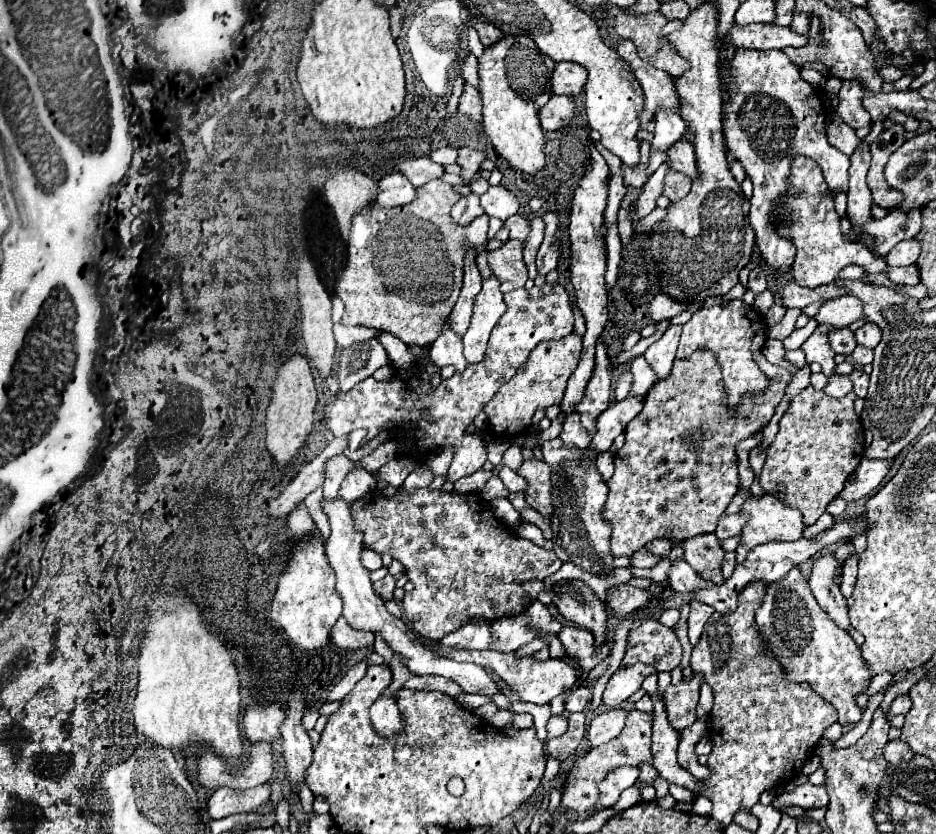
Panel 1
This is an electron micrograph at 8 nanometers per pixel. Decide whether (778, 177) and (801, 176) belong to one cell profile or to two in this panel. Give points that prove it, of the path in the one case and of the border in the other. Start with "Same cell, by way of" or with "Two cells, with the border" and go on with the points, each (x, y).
Two cells, with the border (777, 205), (781, 203), (789, 191), (789, 173), (793, 159), (797, 155), (804, 155), (815, 160), (822, 169), (828, 185)

